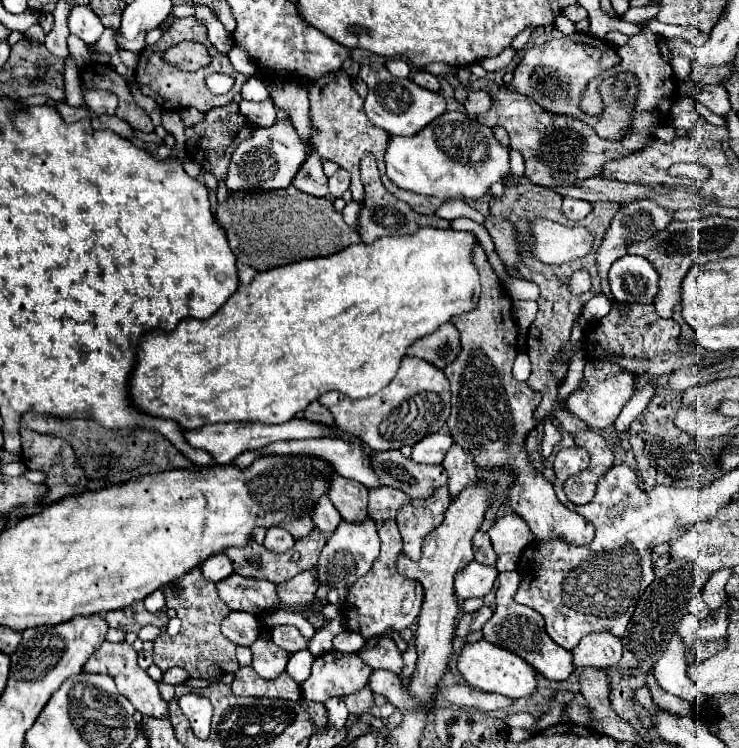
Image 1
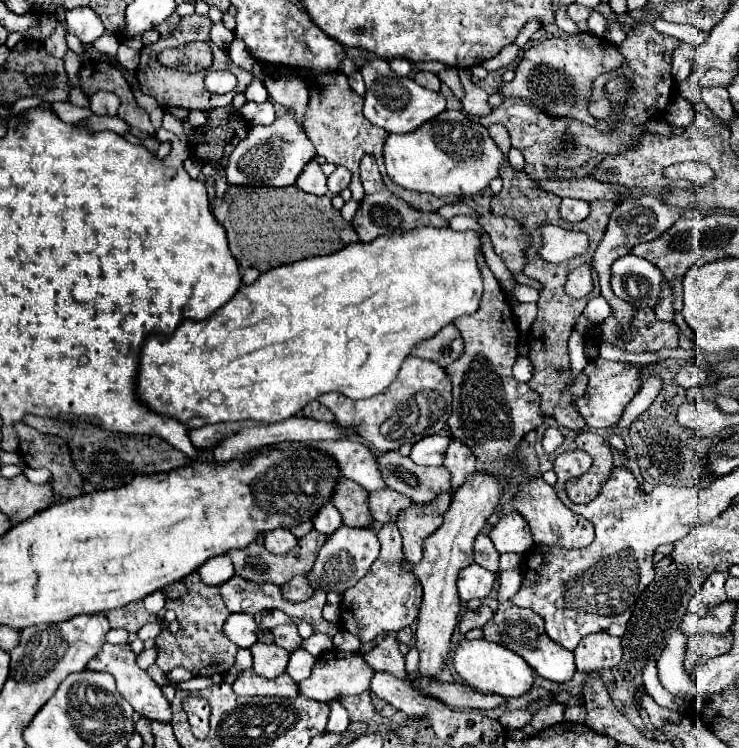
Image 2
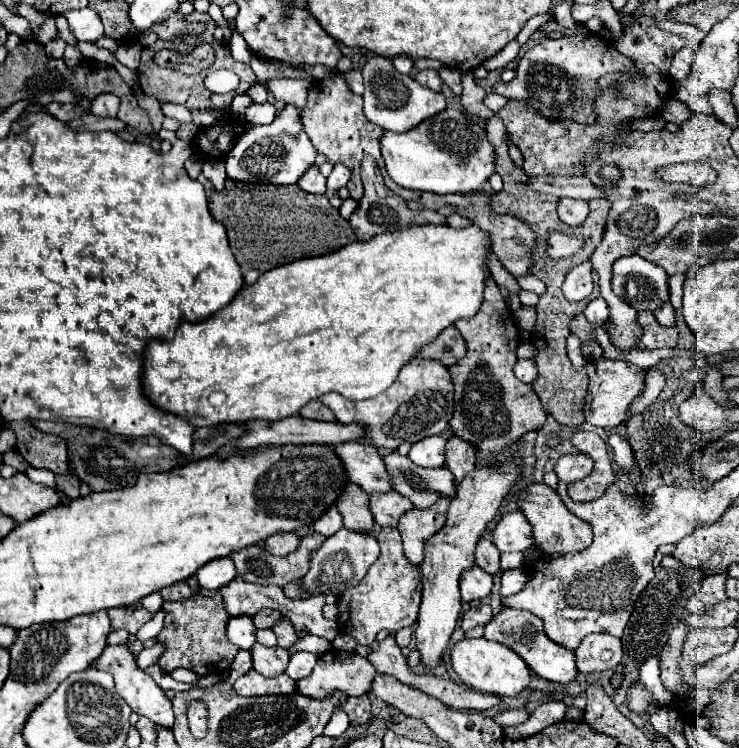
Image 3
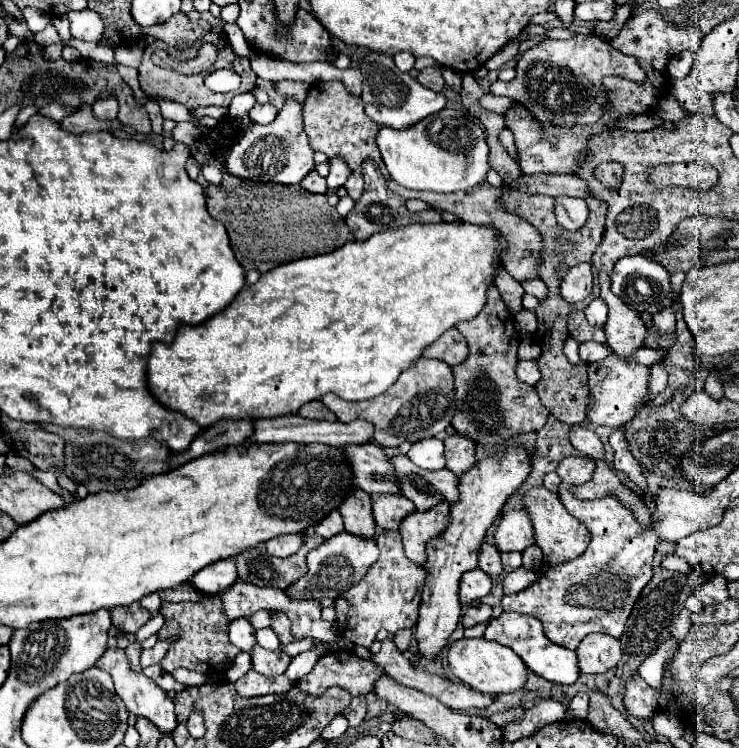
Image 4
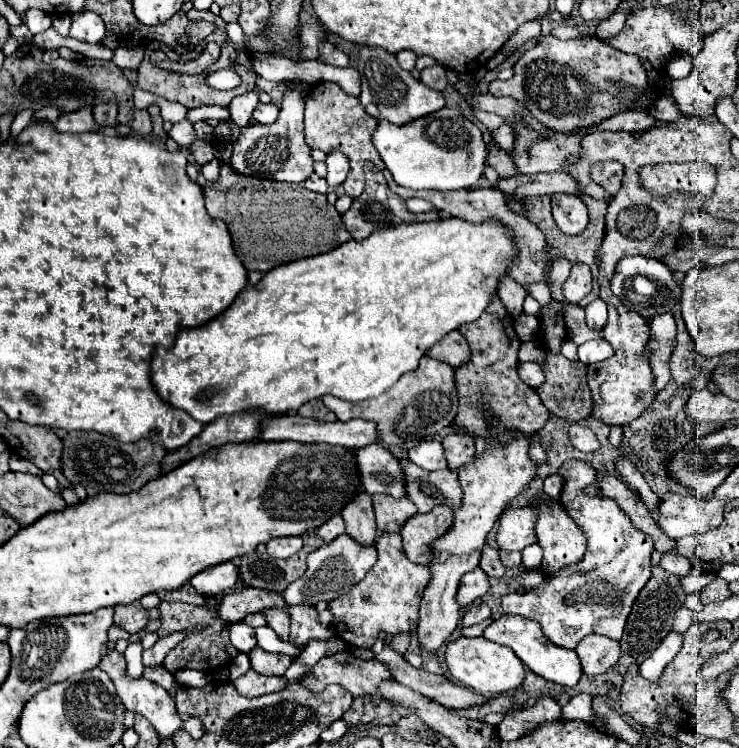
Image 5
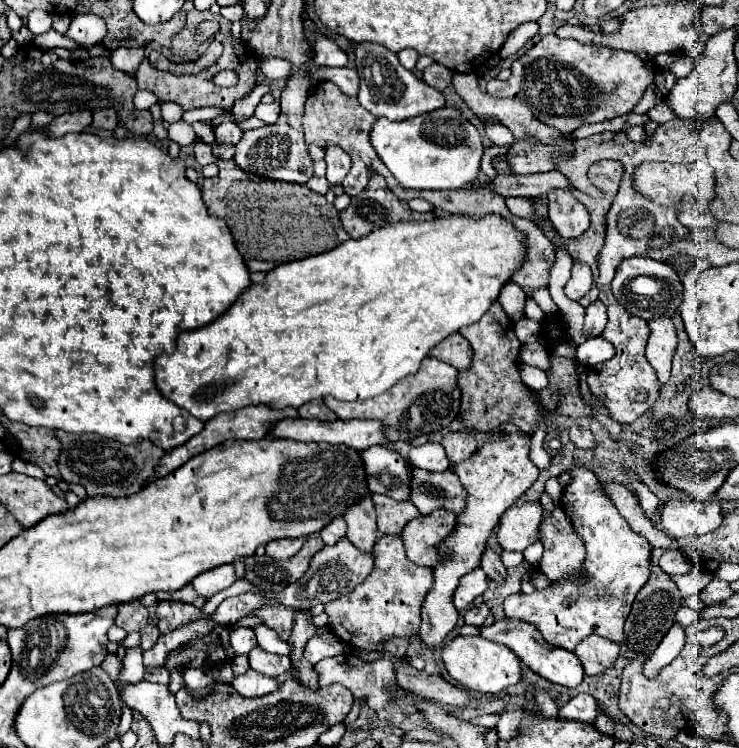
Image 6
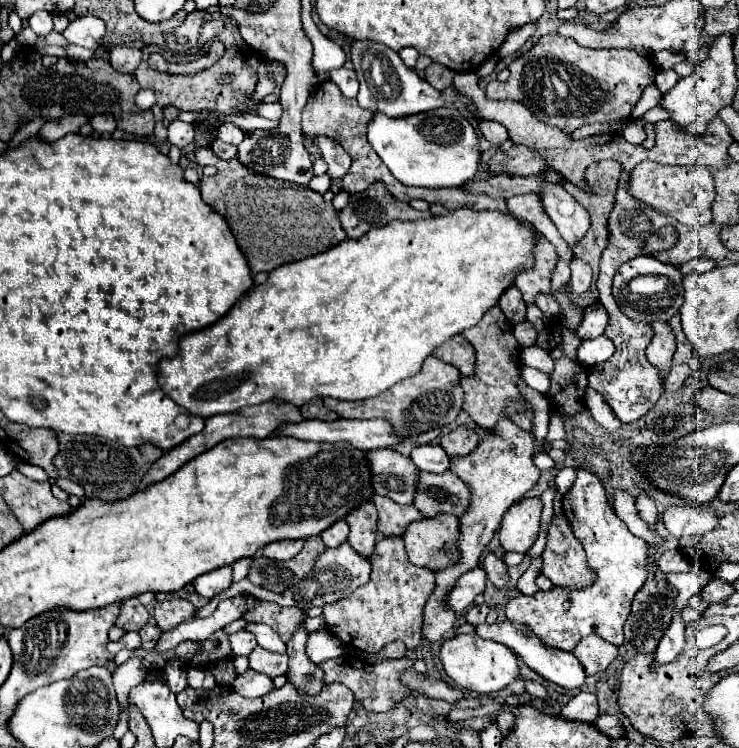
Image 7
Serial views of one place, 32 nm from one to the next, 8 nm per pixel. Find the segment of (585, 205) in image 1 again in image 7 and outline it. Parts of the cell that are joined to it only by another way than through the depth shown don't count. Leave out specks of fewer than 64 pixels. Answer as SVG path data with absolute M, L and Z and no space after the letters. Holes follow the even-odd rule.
M546 184L540 192L540 198L560 236L568 242L570 248L574 248L590 228L588 212L584 212L584 208L558 184Z

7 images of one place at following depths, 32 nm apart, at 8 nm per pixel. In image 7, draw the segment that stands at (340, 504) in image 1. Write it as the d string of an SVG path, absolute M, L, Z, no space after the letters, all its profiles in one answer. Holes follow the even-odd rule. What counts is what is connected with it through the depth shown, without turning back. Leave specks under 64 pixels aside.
M372 502L364 504L364 508L356 508L356 512L350 512L346 516L346 522L350 526L348 544L362 556L370 558L374 544L376 544L376 508Z

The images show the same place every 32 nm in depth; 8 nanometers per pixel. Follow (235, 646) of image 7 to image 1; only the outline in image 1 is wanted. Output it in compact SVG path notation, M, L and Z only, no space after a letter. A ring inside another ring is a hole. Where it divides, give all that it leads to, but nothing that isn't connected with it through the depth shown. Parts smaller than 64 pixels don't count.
M230 612L224 618L222 632L238 646L252 646L252 642L260 636L260 626L256 622L256 616L248 612Z

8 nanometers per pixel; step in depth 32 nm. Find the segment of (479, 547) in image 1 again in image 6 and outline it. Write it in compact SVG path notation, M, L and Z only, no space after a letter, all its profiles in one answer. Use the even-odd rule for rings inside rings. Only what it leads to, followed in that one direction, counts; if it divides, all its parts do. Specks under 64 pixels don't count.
M486 548L486 552L482 554L482 564L480 564L480 568L488 574L488 578L492 580L492 582L496 582L496 584L502 584L504 580L506 580L506 566L502 564L502 560L500 560L500 556L494 552L494 550L490 550L490 548Z

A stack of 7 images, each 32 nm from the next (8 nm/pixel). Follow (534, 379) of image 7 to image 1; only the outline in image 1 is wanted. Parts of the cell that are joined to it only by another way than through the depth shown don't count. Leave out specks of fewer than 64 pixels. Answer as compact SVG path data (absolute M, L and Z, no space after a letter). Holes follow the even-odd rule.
M518 354L516 356L516 360L514 360L514 376L518 378L518 380L528 380L528 376L530 376L530 360L528 360L528 356L526 354Z

